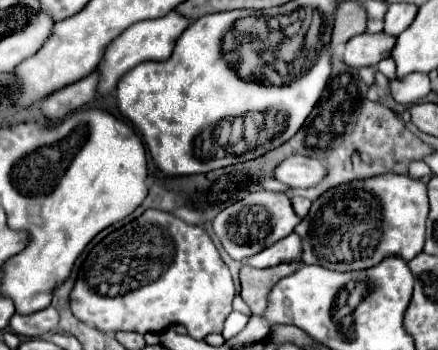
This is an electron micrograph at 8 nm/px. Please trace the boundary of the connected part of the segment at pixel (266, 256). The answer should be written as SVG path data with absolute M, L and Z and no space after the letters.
M292 233L284 239L280 239L278 243L274 243L272 247L252 255L248 259L248 265L264 269L264 267L280 265L284 261L294 261L294 263L302 265L302 241L298 241L298 233Z

